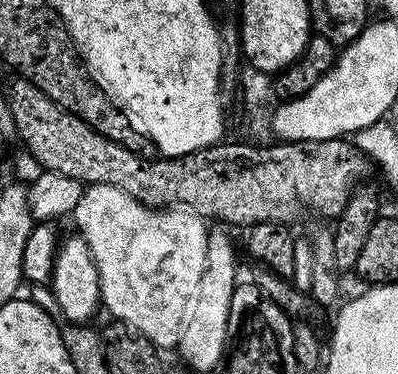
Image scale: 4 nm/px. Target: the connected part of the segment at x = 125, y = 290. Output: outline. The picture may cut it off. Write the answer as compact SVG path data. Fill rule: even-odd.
M92 184L84 187L83 197L77 202L73 213L73 221L77 227L78 235L85 238L85 242L89 246L89 250L93 254L93 262L99 271L99 297L104 309L108 308L113 315L119 320L124 320L128 324L128 329L136 328L138 335L144 341L152 340L155 344L167 348L176 343L180 336L180 329L184 322L184 313L186 310L186 302L192 297L193 289L199 281L199 276L205 270L206 264L206 242L208 235L208 225L205 223L204 217L196 216L190 210L164 210L162 208L150 208L141 202L137 202L129 194L125 194L125 190L121 190L117 186L109 186L108 184Z

